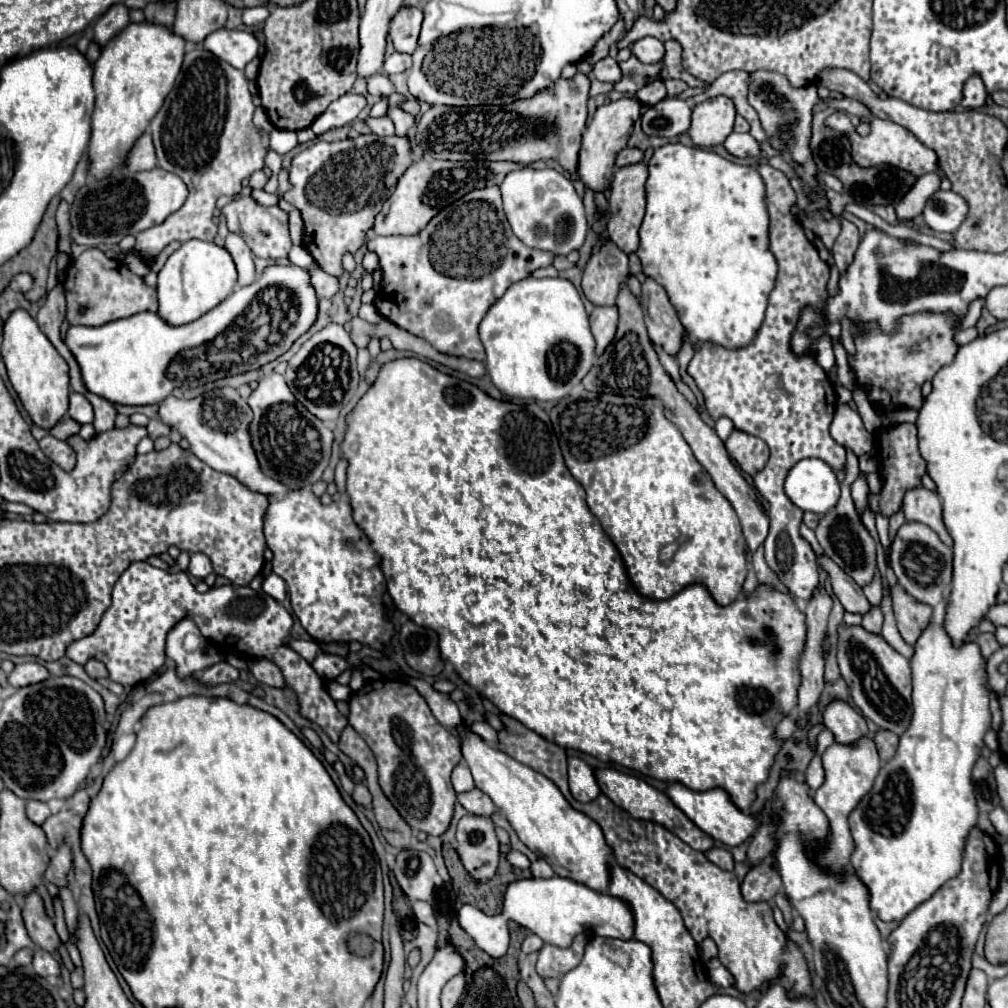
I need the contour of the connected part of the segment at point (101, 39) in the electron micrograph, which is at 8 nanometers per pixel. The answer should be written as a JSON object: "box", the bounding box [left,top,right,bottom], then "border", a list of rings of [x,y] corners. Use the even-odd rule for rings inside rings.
{"box":[95,3,129,45],"border":[[[115,3],[109,7],[107,13],[103,13],[95,23],[95,41],[99,45],[105,45],[113,33],[119,33],[129,23],[129,9],[123,3]]]}

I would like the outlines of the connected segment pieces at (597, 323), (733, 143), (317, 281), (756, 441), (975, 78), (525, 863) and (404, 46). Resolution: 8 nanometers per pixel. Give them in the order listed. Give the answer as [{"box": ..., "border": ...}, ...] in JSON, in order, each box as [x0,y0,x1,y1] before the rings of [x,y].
[{"box":[589,307,617,355],"border":[[[595,307],[589,319],[591,319],[591,333],[595,337],[595,355],[601,355],[615,337],[617,307]]]},{"box":[725,133,761,159],"border":[[[731,133],[727,139],[725,139],[725,149],[739,157],[739,159],[745,159],[745,157],[757,157],[761,153],[759,149],[759,143],[749,135],[749,133]]]},{"box":[311,267,341,297],"border":[[[311,267],[311,281],[313,281],[313,287],[317,289],[319,297],[333,297],[341,289],[339,279],[329,275],[329,273],[325,273],[319,267],[315,267],[315,269]]]},{"box":[725,429,769,475],"border":[[[735,429],[725,441],[725,447],[731,459],[749,475],[755,475],[757,471],[761,471],[765,467],[765,461],[769,459],[767,445],[759,437],[753,437],[745,431]]]},{"box":[961,75,987,109],"border":[[[971,75],[967,81],[965,81],[965,87],[963,87],[963,101],[961,105],[965,109],[977,109],[985,103],[987,99],[987,89],[983,85],[983,79],[979,75]]]},{"box":[507,850,531,869],"border":[[[511,850],[507,855],[507,860],[514,866],[520,869],[528,869],[531,865],[530,860],[522,853]]]},{"box":[389,7,423,53],"border":[[[401,7],[389,23],[389,37],[397,51],[413,53],[417,47],[423,11],[417,7]]]}]

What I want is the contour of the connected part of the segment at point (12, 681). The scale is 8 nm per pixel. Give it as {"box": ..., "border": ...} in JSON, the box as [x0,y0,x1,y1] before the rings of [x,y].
{"box":[9,663,49,689],"border":[[[21,663],[15,665],[15,669],[9,673],[9,685],[19,689],[25,685],[41,683],[49,677],[49,671],[41,663]]]}

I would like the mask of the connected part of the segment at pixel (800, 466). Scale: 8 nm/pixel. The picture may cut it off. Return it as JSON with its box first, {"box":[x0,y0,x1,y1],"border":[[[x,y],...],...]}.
{"box":[785,459,839,515],"border":[[[801,459],[785,477],[785,493],[801,511],[821,515],[837,505],[839,481],[825,461]]]}

